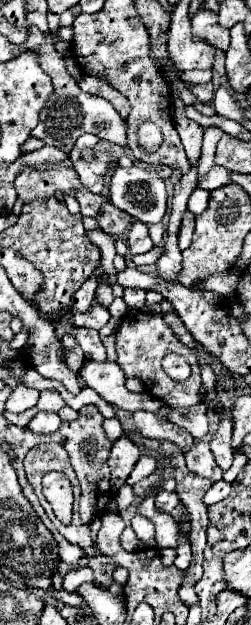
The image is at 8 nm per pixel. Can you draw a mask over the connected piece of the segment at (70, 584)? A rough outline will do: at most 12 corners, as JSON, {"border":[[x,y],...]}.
{"border":[[88,566],[66,572],[64,588],[76,592],[80,584],[94,580]]}

